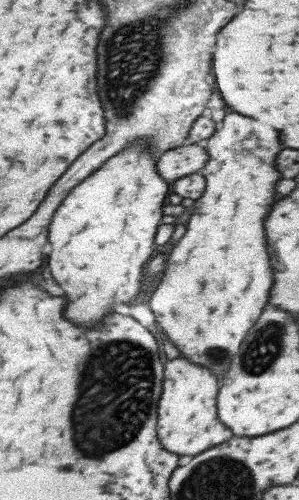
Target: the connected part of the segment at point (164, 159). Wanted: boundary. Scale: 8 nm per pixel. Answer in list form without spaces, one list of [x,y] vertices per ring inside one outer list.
[[[183,144],[179,148],[167,150],[155,158],[155,172],[165,180],[173,182],[177,178],[197,174],[209,160],[205,148],[199,144]]]

